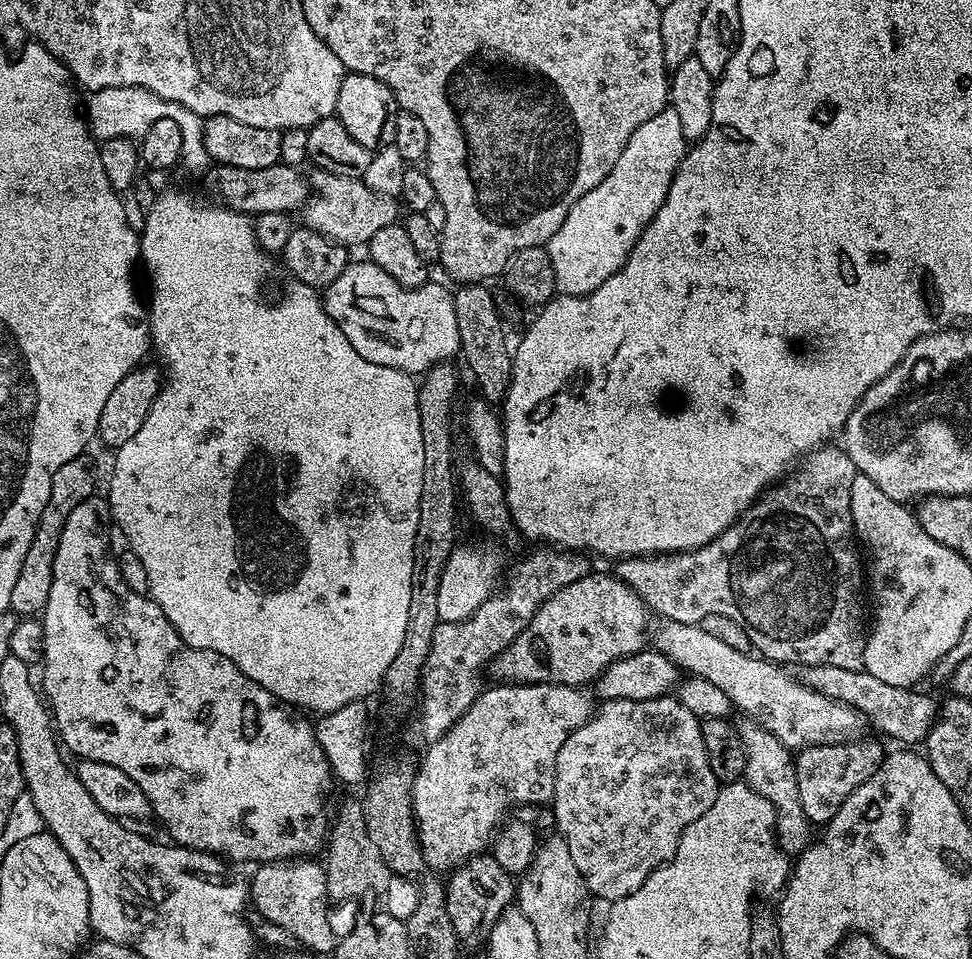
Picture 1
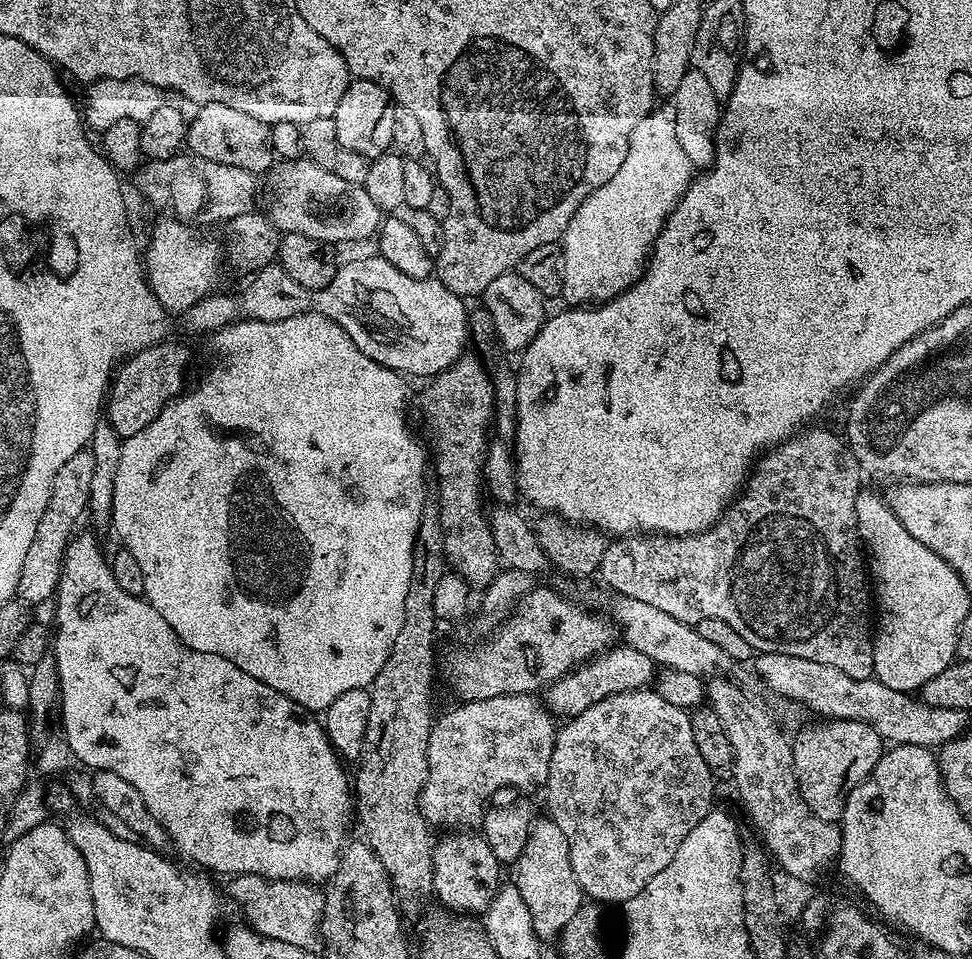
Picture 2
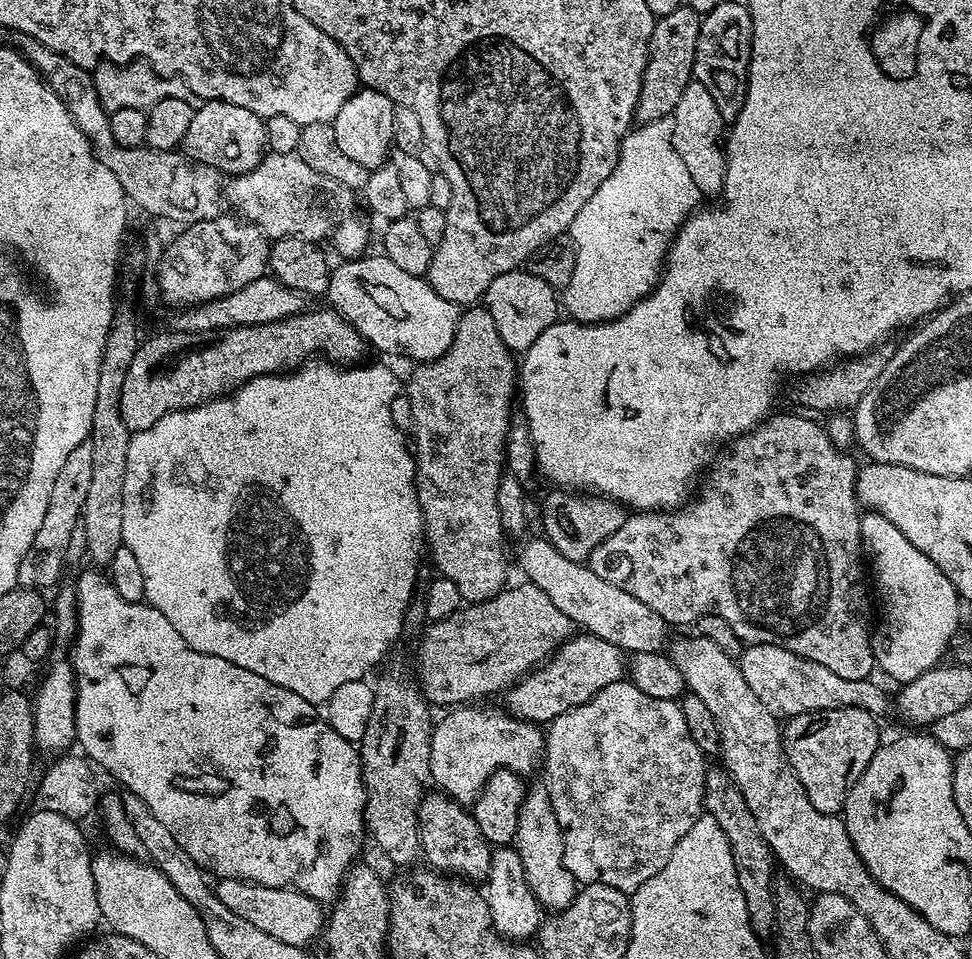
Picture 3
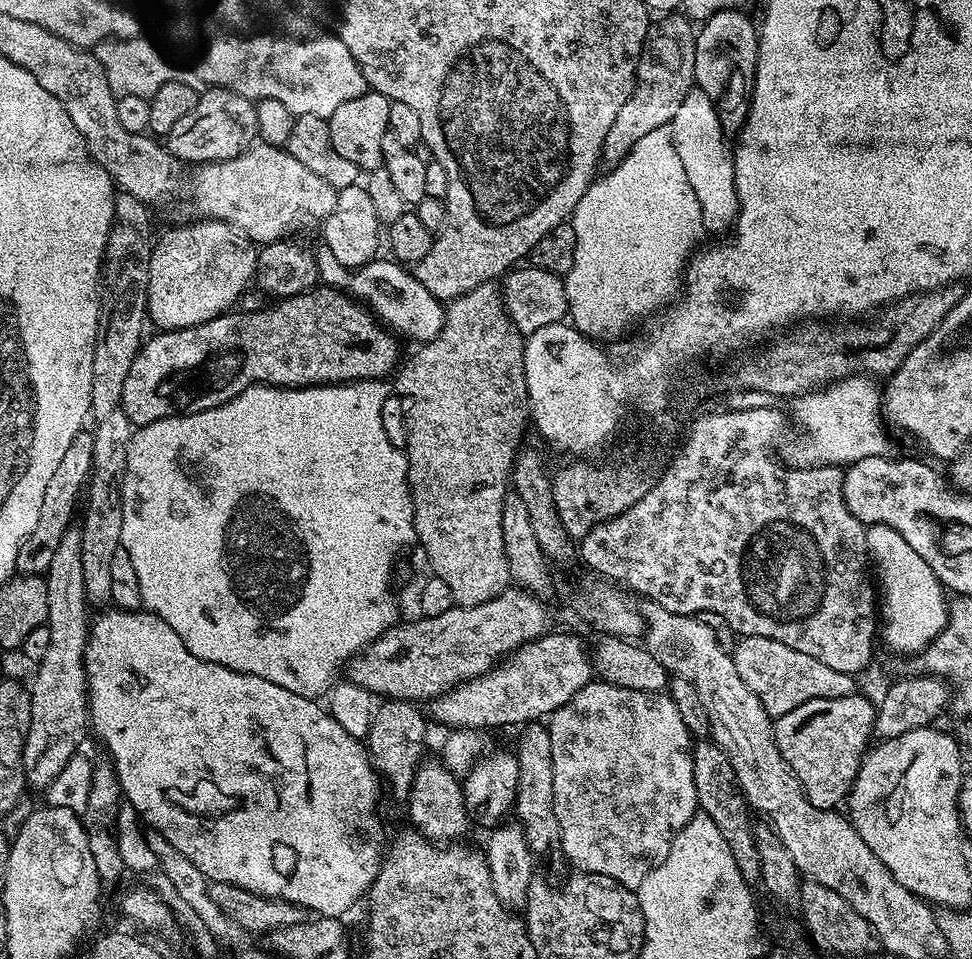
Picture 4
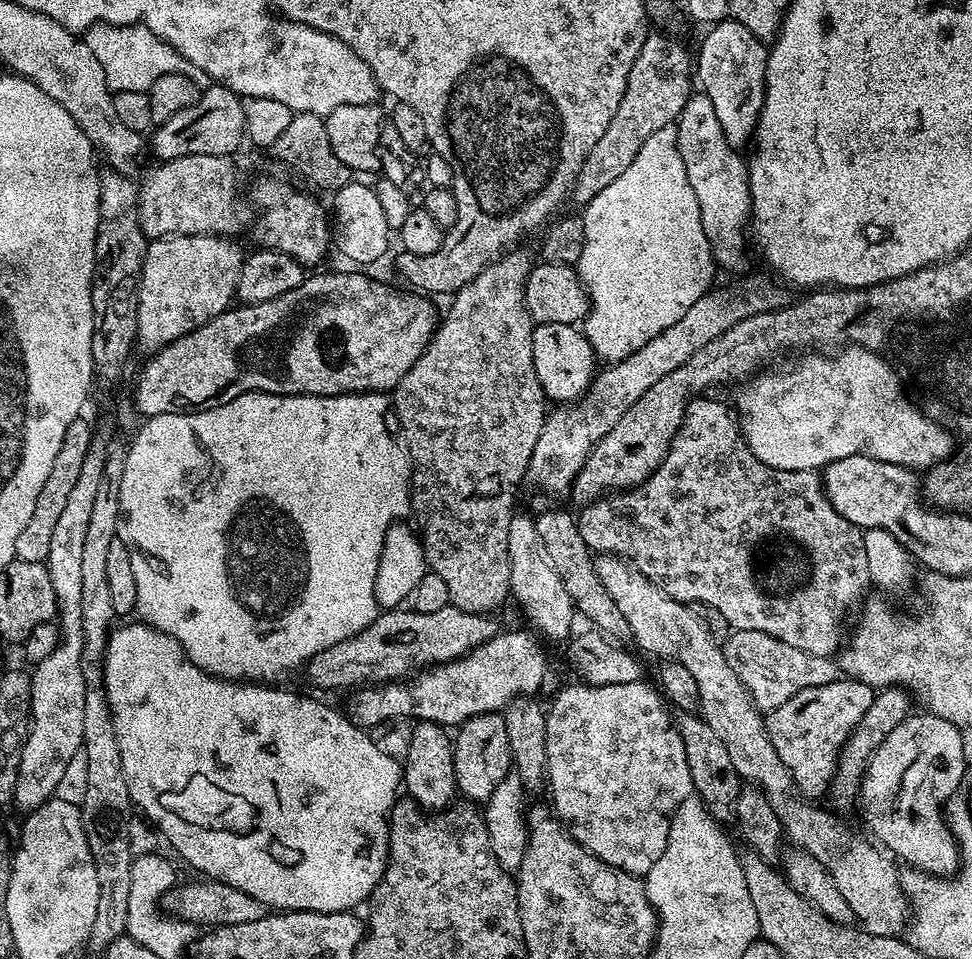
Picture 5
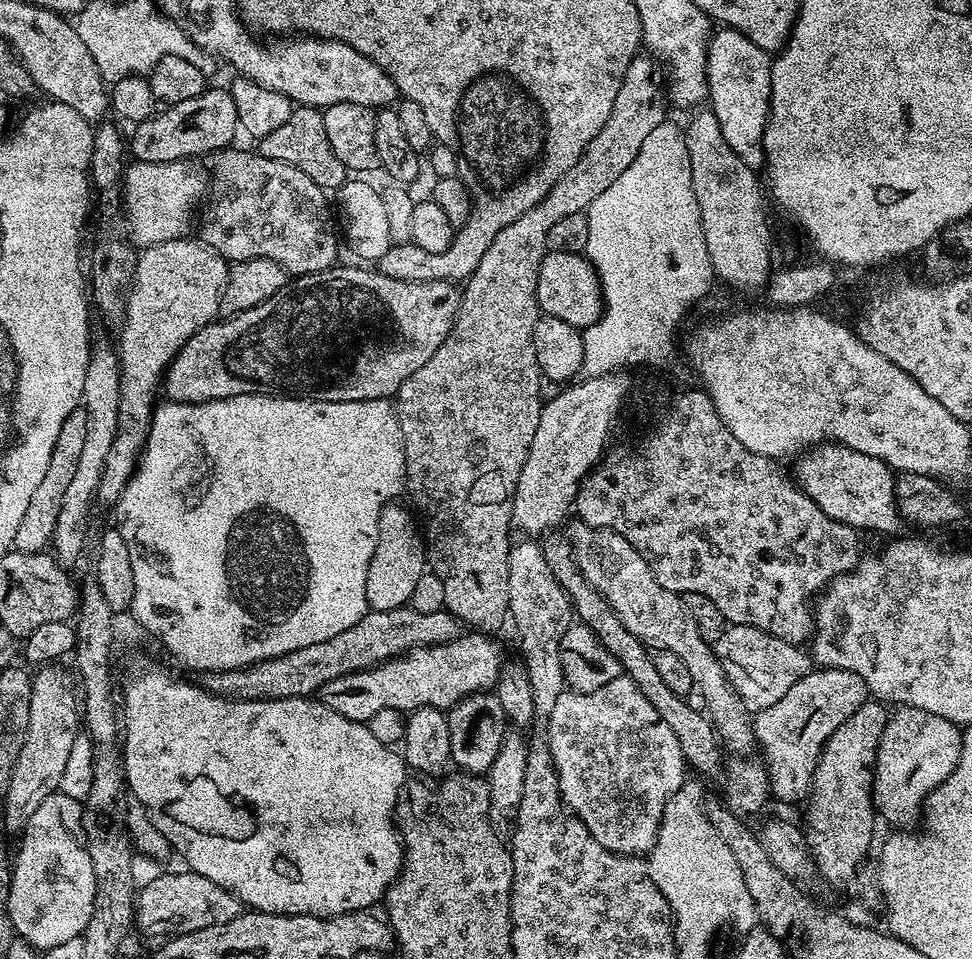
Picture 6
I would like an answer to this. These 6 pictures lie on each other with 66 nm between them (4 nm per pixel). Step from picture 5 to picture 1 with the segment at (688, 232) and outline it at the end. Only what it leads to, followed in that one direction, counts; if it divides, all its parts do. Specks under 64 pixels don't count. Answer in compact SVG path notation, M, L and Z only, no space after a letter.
M671 106L654 114L650 122L642 122L642 126L634 130L618 162L614 162L614 170L610 170L610 174L602 178L602 182L598 182L598 186L594 186L590 194L574 202L570 214L566 214L566 222L558 226L558 234L554 234L554 238L548 240L546 247L550 254L550 262L554 266L554 282L559 295L585 296L590 294L598 290L598 286L602 286L606 278L610 278L624 267L630 250L638 242L641 230L652 221L654 214L658 214L685 151L686 139L683 136L681 119Z

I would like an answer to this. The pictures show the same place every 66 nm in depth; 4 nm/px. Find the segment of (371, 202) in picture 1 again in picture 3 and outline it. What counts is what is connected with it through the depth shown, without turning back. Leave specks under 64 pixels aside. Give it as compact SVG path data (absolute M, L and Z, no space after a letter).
M268 152L254 170L231 177L226 184L226 204L235 215L264 231L269 241L287 236L317 242L331 237L336 223L353 211L353 189L318 174L291 152Z

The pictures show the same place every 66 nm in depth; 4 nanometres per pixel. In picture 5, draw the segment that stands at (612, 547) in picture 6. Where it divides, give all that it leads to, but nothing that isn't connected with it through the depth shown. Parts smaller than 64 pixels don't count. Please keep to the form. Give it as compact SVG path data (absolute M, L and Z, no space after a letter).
M600 554L594 561L597 576L629 622L632 640L641 648L639 651L649 652L664 660L682 662L682 666L690 670L694 682L698 682L699 715L726 744L730 762L738 776L764 791L770 806L774 806L778 814L785 837L792 839L795 847L809 852L828 871L830 878L834 878L838 890L842 890L842 898L846 898L846 906L850 906L853 917L863 931L879 936L900 936L910 920L910 905L900 885L898 868L891 864L893 861L871 839L868 841L855 836L836 817L839 815L835 811L827 807L815 808L812 805L815 803L798 795L792 775L770 742L765 717L752 701L738 674L730 670L723 647L712 635L707 623L701 617L699 620L689 605L670 598L657 584L651 584L627 560L611 554Z

